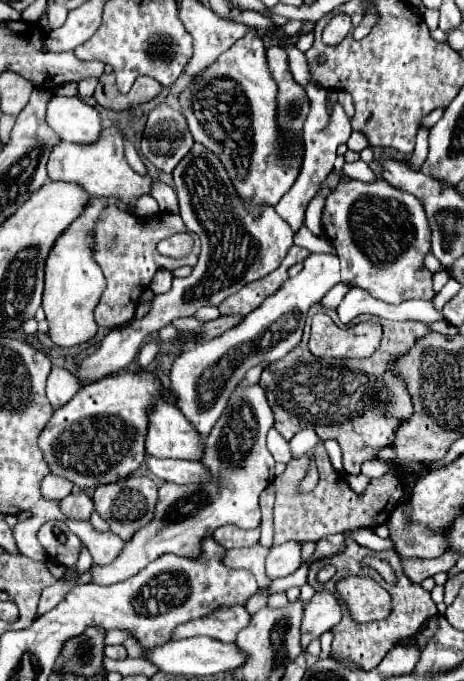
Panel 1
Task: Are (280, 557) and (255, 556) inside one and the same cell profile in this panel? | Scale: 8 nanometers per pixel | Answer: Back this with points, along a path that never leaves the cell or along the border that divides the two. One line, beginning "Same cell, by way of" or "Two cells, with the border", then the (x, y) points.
Two cells, with the border (270, 547), (270, 554), (266, 559), (266, 573), (272, 581)

